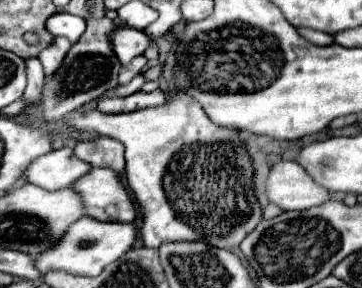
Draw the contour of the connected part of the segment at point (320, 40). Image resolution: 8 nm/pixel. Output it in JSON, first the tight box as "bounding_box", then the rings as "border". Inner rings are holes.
{"bounding_box":[300,29,334,45],"border":[[[300,29],[300,35],[304,35],[306,39],[314,41],[316,45],[330,45],[334,43],[334,35],[322,33],[322,31],[312,31],[312,29]]]}

